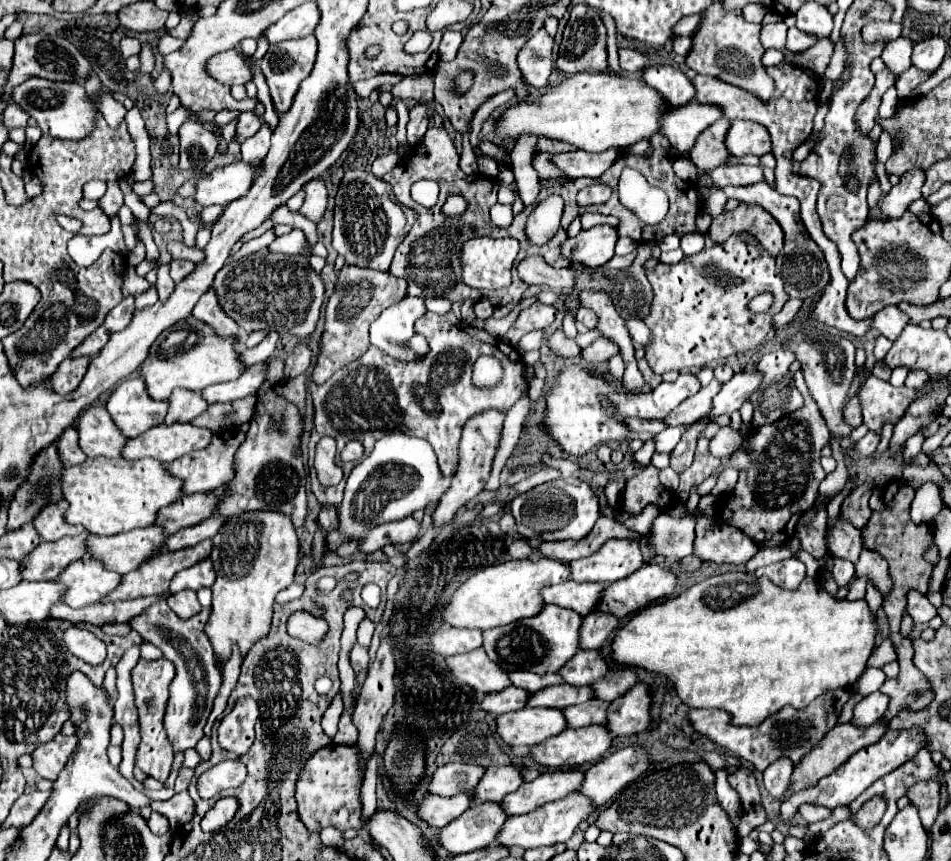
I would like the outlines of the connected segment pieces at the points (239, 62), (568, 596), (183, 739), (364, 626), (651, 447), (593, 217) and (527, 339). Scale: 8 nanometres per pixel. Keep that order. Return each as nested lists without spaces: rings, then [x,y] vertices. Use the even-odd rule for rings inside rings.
[[[225,50],[225,52],[211,56],[205,64],[205,70],[211,78],[215,78],[217,82],[227,84],[227,86],[245,84],[251,80],[251,72],[249,72],[247,62],[235,50]]]
[[[565,580],[561,584],[547,586],[541,592],[541,596],[543,596],[543,602],[571,608],[581,616],[587,616],[589,612],[595,610],[595,604],[599,602],[603,588],[607,588],[607,584],[577,584],[573,580]]]
[[[159,598],[141,614],[129,620],[129,626],[135,632],[139,632],[145,642],[155,644],[163,652],[163,656],[169,658],[177,668],[175,680],[171,682],[171,698],[169,698],[167,714],[165,714],[165,730],[175,752],[195,748],[195,744],[203,738],[205,722],[211,714],[213,700],[221,686],[223,666],[219,666],[213,646],[205,634],[205,624],[209,620],[209,614],[211,614],[211,608],[203,608],[197,616],[183,620],[167,606],[165,598]]]
[[[365,617],[357,630],[357,642],[363,646],[370,646],[376,624]]]
[[[647,440],[645,446],[643,446],[639,452],[633,452],[633,458],[635,458],[637,462],[641,462],[641,464],[649,464],[653,452],[655,452],[655,444],[653,444],[653,440]]]
[[[595,212],[583,214],[581,222],[583,222],[583,228],[591,228],[591,226],[597,226],[597,224],[609,224],[609,226],[617,224],[615,216],[603,216],[603,214],[595,214]]]
[[[531,332],[531,334],[523,336],[523,338],[517,342],[517,348],[519,348],[521,354],[525,354],[525,352],[529,352],[529,350],[539,350],[541,342],[543,342],[543,332]]]

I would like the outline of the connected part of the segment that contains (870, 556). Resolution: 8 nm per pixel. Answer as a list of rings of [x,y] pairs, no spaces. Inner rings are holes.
[[[863,550],[859,556],[859,562],[855,564],[857,576],[865,576],[869,584],[873,584],[883,596],[887,596],[893,590],[893,580],[889,578],[889,566],[883,556],[877,556],[877,552]]]

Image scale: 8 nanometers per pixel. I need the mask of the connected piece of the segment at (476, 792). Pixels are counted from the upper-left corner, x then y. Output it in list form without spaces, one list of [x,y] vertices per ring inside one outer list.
[[[491,766],[485,770],[479,784],[471,790],[471,798],[475,804],[483,802],[499,802],[505,794],[515,792],[523,782],[521,768],[517,766]]]

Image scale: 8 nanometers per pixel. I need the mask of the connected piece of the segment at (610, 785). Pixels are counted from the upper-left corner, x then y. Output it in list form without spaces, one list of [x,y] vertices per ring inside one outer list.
[[[639,746],[621,748],[585,770],[585,780],[579,794],[591,800],[593,806],[605,806],[627,784],[635,782],[649,768],[647,752]]]

